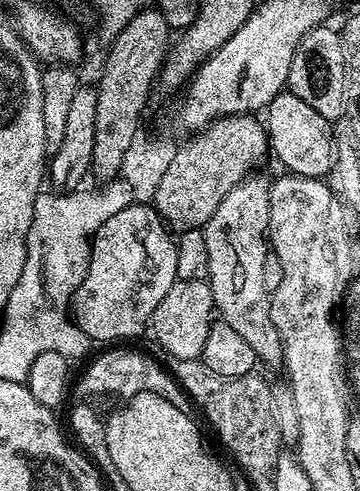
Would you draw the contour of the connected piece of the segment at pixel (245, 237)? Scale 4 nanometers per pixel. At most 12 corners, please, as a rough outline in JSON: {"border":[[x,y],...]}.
{"border":[[270,180],[239,181],[203,230],[220,322],[262,364],[285,350],[263,281]]}

